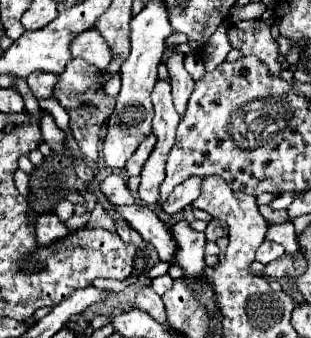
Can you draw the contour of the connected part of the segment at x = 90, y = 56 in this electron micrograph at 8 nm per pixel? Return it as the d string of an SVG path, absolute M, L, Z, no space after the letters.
M94 28L74 36L70 52L72 56L84 58L88 64L94 64L100 70L104 70L108 66L108 60L112 58L112 54L108 52L108 44L104 44L104 38Z

